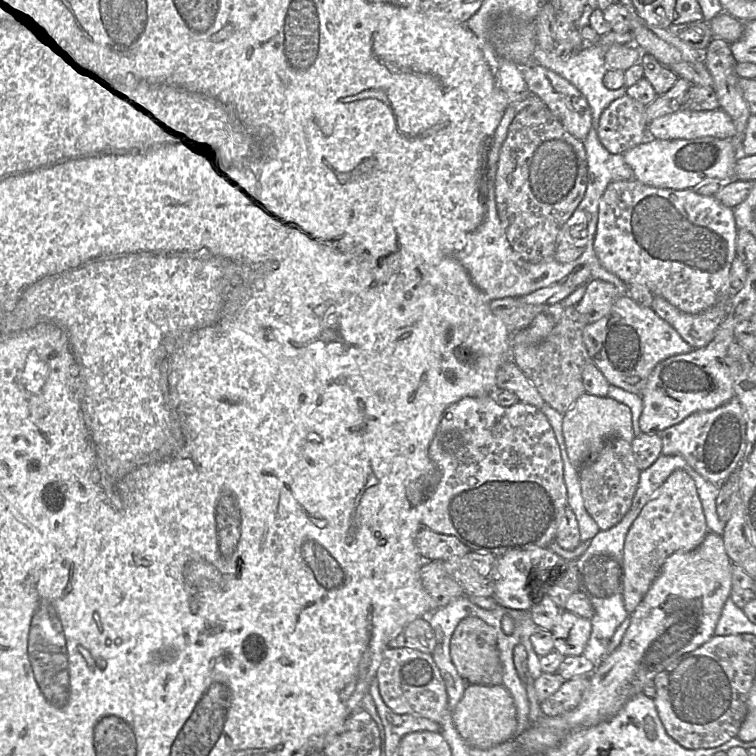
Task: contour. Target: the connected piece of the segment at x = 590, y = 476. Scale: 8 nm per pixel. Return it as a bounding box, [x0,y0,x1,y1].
[580,438,640,530]

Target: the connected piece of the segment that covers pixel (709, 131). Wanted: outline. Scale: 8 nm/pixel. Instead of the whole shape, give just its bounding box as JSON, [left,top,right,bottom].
[647,108,736,140]

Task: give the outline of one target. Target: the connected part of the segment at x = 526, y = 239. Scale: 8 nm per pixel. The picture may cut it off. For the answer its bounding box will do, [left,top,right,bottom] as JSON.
[496,96,588,263]

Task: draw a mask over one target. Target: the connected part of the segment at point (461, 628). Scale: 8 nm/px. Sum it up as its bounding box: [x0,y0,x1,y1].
[450,616,502,685]

